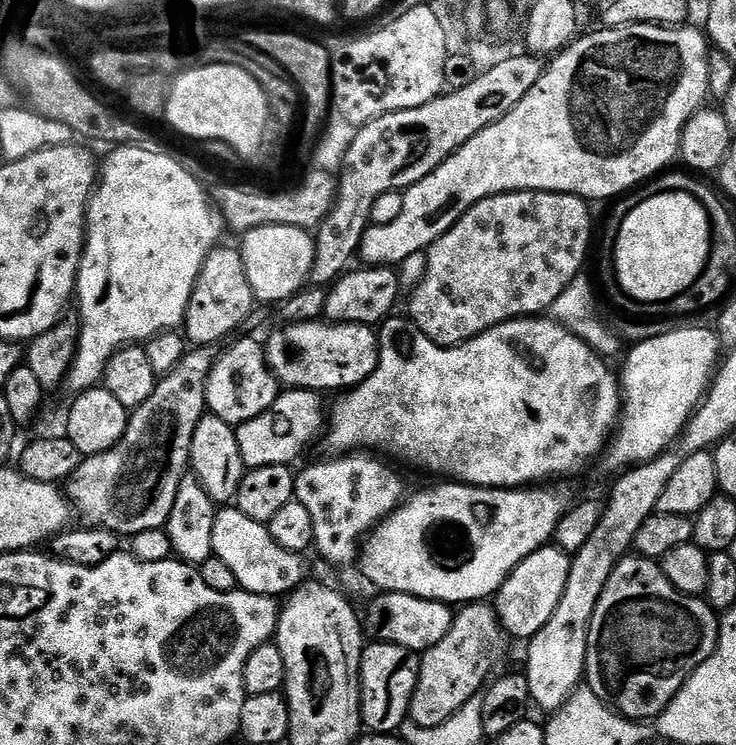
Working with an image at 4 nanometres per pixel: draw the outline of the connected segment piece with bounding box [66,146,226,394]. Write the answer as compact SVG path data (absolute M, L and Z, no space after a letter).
M116 146L105 158L104 164L98 168L98 183L88 200L88 222L86 225L86 235L84 238L84 253L80 259L80 269L76 275L76 291L74 293L74 304L77 304L78 315L80 317L80 337L76 347L76 357L68 371L66 381L67 387L73 388L73 393L85 392L88 388L97 387L103 381L104 371L108 365L108 359L122 348L139 345L147 342L153 336L159 336L161 332L176 330L183 325L184 315L190 302L190 294L198 282L198 274L206 262L208 255L221 243L220 235L225 235L226 221L220 215L213 197L207 192L201 181L195 180L188 173L187 167L183 163L179 164L172 156L167 156L164 152L155 152L149 146Z

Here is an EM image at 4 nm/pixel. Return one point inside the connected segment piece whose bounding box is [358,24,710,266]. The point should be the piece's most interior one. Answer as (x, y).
(609, 112)

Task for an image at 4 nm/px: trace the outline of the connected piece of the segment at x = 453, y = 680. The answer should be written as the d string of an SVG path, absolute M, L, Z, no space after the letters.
M473 602L463 605L453 615L446 638L442 638L438 646L426 650L420 656L418 682L408 707L410 719L419 727L436 727L461 710L470 698L489 683L493 675L492 667L499 662L504 652L504 640L505 630L491 603Z

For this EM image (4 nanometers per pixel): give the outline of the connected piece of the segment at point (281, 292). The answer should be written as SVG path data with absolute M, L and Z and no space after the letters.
M258 226L243 233L238 251L246 266L246 278L252 287L253 297L264 304L279 305L309 283L316 241L307 228L294 226Z

